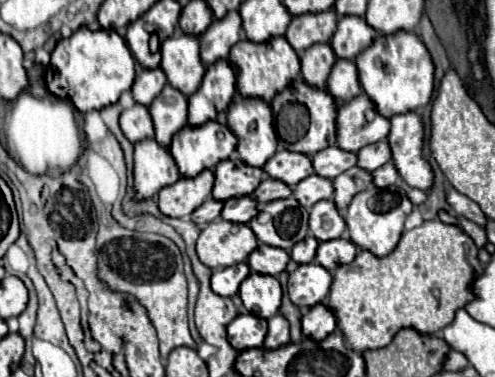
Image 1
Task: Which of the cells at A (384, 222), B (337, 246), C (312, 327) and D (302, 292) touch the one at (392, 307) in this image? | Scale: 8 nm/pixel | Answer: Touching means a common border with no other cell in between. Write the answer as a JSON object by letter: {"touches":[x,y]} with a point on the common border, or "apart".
{"A":{"touches":[385,255]},"B":{"touches":[346,263]},"C":{"touches":[332,313]},"D":{"touches":[329,287]}}

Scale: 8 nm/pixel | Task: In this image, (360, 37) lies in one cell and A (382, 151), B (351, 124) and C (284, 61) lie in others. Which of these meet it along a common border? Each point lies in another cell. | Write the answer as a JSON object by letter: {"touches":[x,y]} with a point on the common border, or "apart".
{"A":"apart","B":"apart","C":"apart"}

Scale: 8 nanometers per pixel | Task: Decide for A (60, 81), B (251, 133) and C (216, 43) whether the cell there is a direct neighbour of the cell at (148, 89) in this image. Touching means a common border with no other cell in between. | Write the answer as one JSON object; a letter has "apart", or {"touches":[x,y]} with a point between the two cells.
{"A":{"touches":[133,80]},"B":"apart","C":"apart"}

